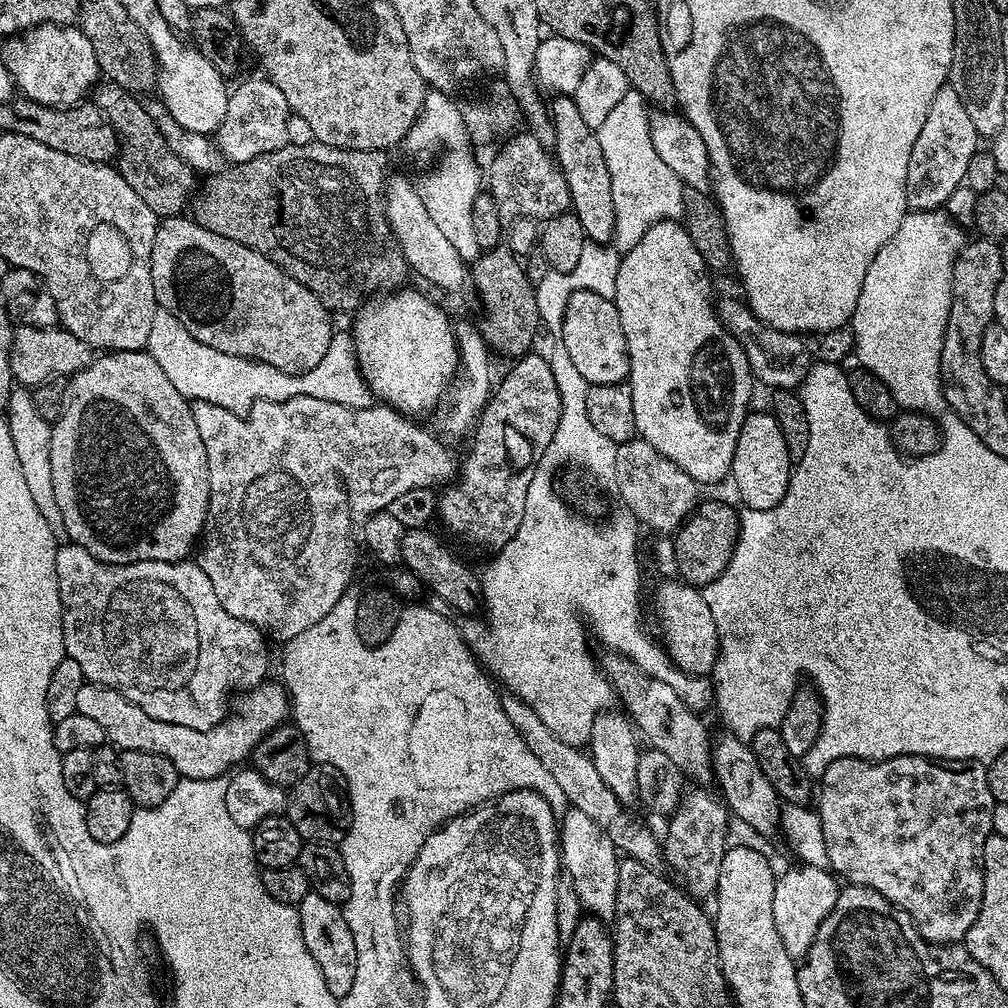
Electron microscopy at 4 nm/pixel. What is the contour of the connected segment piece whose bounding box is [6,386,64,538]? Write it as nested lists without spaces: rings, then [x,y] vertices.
[[[24,386],[13,387],[8,399],[6,419],[10,426],[10,436],[14,438],[14,450],[18,453],[18,466],[22,466],[22,474],[26,478],[26,486],[30,490],[30,495],[33,496],[34,503],[38,505],[42,518],[50,522],[52,533],[58,538],[63,537],[64,523],[58,501],[54,499],[54,481],[50,474],[52,424],[46,418],[42,418],[42,414],[38,414],[38,406],[34,406],[32,392]]]

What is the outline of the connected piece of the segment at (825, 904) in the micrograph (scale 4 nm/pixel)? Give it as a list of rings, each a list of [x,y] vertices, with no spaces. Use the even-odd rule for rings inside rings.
[[[806,863],[796,867],[800,868],[788,868],[776,877],[774,926],[778,926],[778,938],[782,938],[786,954],[800,962],[810,950],[822,922],[836,908],[842,884],[828,868],[815,868]]]

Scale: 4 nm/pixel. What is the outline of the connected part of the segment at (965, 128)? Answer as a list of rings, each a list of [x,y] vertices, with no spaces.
[[[943,84],[934,94],[934,102],[930,102],[930,110],[926,110],[926,122],[922,122],[922,131],[914,141],[910,150],[910,166],[906,174],[906,198],[909,209],[913,212],[934,212],[945,207],[948,199],[965,183],[967,167],[978,151],[982,138],[974,130],[974,122],[970,122],[970,114],[966,114],[966,106],[962,106],[962,98],[958,98],[952,84]]]

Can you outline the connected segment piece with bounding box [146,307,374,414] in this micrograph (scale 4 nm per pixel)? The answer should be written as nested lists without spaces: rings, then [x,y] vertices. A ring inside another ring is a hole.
[[[157,307],[154,322],[150,325],[146,350],[154,362],[162,366],[174,390],[178,390],[185,400],[214,402],[214,406],[222,406],[231,412],[247,414],[260,400],[285,400],[295,396],[322,398],[326,402],[338,402],[351,408],[370,408],[374,403],[368,383],[360,373],[356,347],[347,331],[337,331],[333,335],[330,350],[326,350],[326,358],[322,358],[314,370],[301,376],[291,376],[269,364],[234,354],[222,354],[222,350],[214,350],[214,346],[198,342],[198,338],[194,338],[190,330],[186,330],[186,326],[174,318],[174,314]]]

